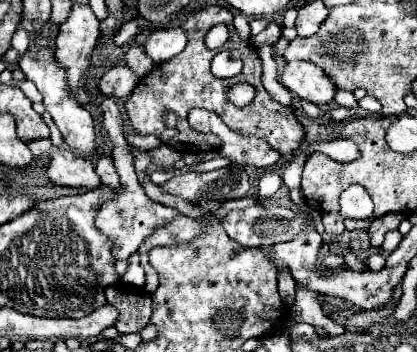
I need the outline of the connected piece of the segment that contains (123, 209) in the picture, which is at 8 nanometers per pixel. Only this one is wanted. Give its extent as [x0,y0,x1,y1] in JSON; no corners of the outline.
[96,97,181,259]

